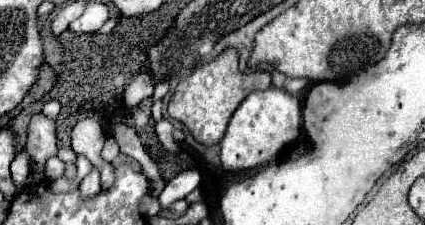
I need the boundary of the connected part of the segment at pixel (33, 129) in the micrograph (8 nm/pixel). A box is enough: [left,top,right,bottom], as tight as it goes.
[25,113,57,169]

